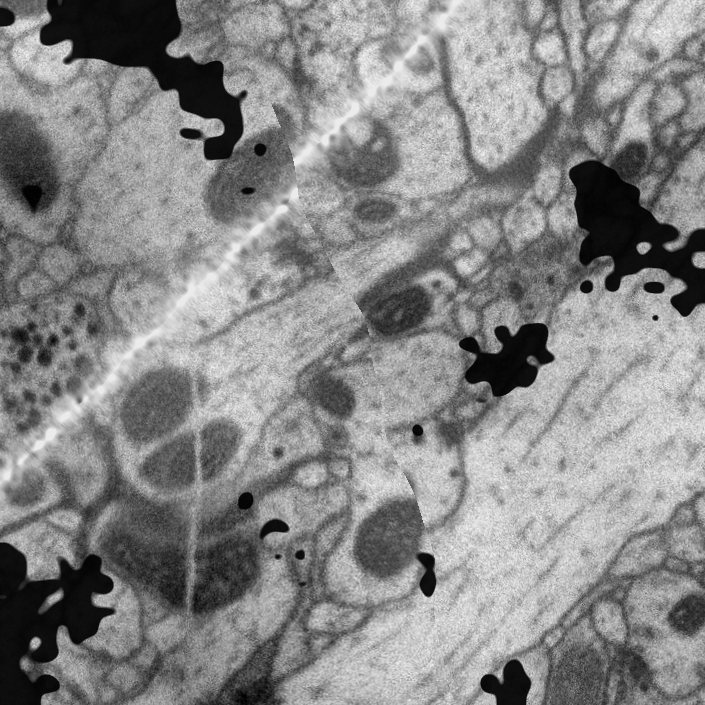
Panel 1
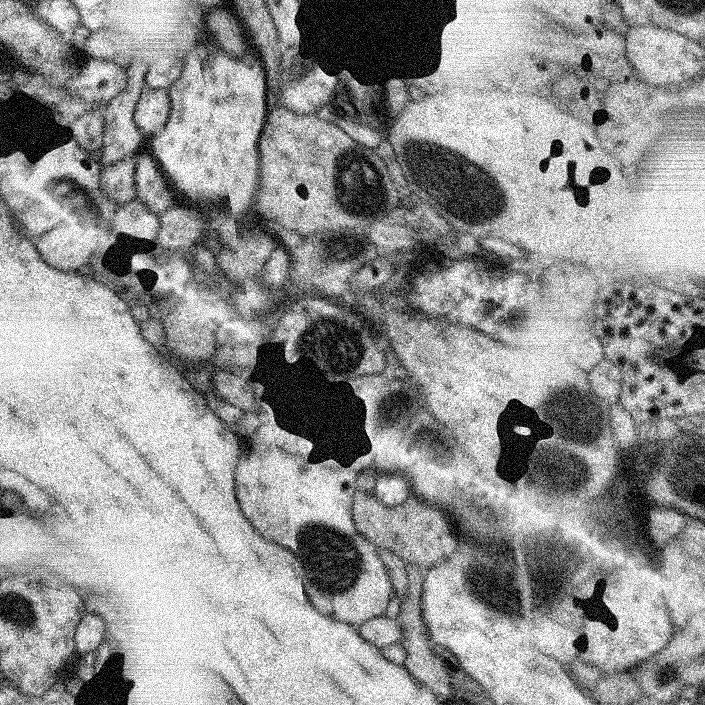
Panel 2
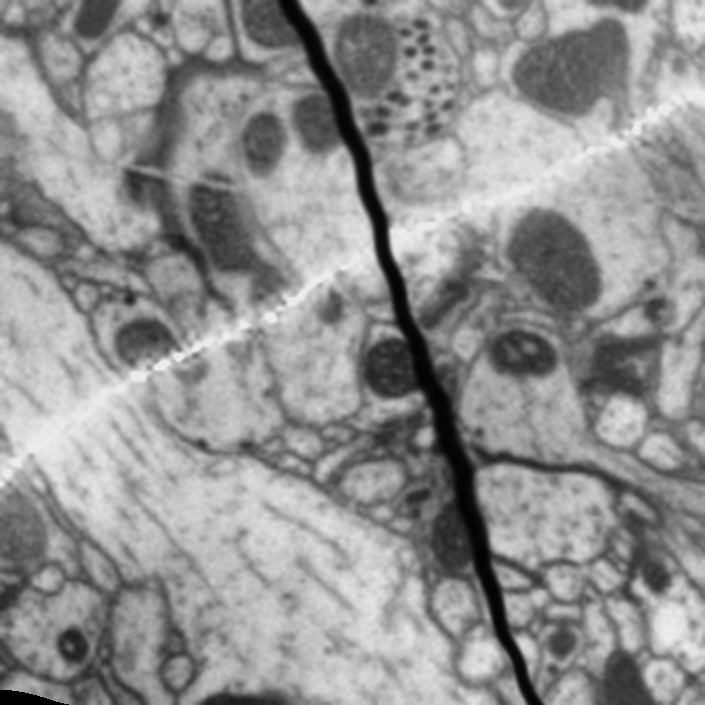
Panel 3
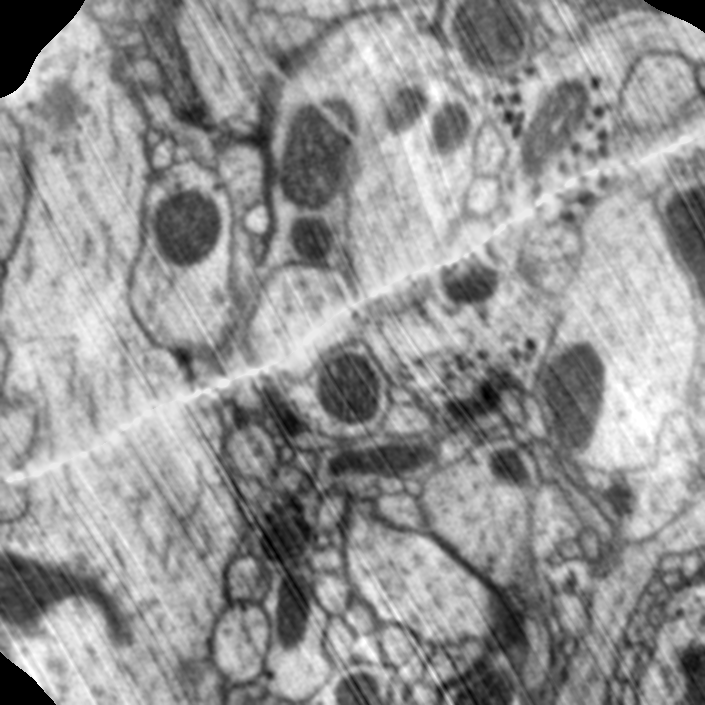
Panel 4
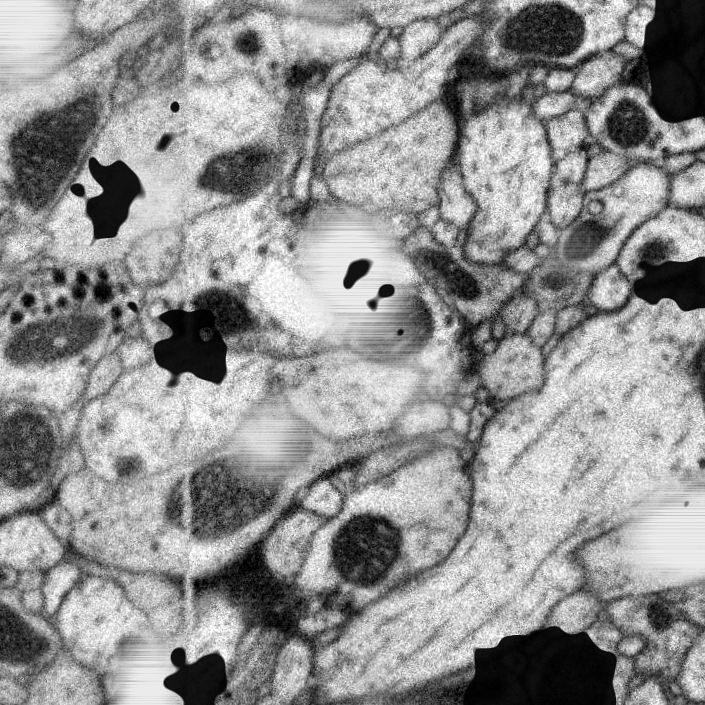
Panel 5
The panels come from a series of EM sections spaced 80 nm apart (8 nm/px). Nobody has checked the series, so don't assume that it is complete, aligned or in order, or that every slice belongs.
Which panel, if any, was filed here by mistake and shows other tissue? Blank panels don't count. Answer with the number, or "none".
none

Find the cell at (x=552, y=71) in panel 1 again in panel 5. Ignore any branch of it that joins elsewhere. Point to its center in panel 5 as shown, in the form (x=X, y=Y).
(x=567, y=132)

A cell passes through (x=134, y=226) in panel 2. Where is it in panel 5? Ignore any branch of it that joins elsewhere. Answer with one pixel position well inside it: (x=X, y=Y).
(x=565, y=202)

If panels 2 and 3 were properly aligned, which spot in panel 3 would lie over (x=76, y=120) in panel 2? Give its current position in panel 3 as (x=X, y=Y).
(x=566, y=657)

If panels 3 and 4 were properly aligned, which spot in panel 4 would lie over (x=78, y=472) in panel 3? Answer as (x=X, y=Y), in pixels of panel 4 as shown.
(x=27, y=304)

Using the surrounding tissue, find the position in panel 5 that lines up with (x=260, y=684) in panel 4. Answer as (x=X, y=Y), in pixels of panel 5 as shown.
(x=677, y=204)

